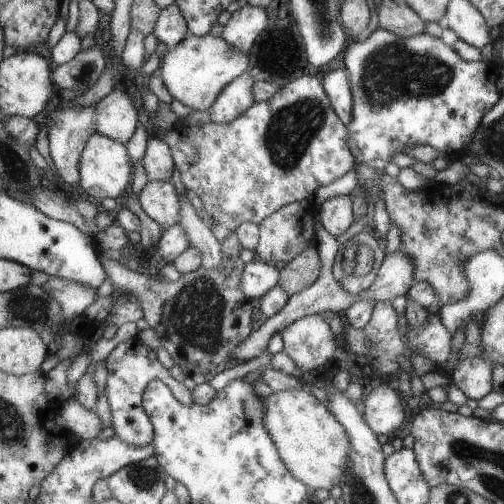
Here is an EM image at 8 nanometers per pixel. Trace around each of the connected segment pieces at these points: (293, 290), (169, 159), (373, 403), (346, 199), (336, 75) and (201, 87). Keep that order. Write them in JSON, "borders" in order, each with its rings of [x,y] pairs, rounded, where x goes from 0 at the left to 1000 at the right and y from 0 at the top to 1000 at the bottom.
{"borders":[[[[611,488],[603,492],[601,500],[595,500],[581,516],[567,520],[567,528],[556,536],[556,556],[552,565],[575,587],[583,585],[599,575],[607,575],[631,556],[635,548],[635,536],[639,534],[635,508],[627,490]]],[[[313,272],[298,274],[284,312],[284,325],[294,343],[294,359],[339,359],[347,339],[343,306],[337,294]]],[[[754,762],[742,772],[728,772],[724,782],[718,808],[724,835],[738,857],[770,865],[782,857],[782,849],[794,849],[806,829],[806,813],[786,774],[778,774],[770,762]]],[[[667,389],[635,413],[635,438],[653,464],[673,470],[698,452],[702,440],[696,389]]],[[[679,135],[659,139],[659,143],[645,147],[641,171],[657,198],[659,216],[665,218],[685,248],[694,246],[702,194],[698,192],[690,147]]],[[[373,69],[361,83],[341,97],[323,99],[321,133],[313,137],[329,177],[343,198],[357,202],[385,220],[413,220],[413,214],[435,196],[460,159],[482,149],[492,139],[492,111],[472,103],[440,75],[415,71]]]]}

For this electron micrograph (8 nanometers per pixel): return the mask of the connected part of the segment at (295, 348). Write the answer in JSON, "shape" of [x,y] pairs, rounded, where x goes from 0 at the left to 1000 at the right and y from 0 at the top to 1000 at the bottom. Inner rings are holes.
{"shape":[[[631,623],[591,631],[560,655],[562,698],[611,738],[647,722],[667,698],[667,669],[655,643]]]}

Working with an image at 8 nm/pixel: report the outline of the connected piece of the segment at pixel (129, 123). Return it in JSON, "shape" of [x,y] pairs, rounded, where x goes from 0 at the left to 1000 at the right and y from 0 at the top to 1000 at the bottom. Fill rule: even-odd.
{"shape":[[[242,175],[226,179],[190,210],[190,222],[194,264],[250,288],[262,280],[266,258],[274,258],[274,222],[258,187],[250,187]]]}

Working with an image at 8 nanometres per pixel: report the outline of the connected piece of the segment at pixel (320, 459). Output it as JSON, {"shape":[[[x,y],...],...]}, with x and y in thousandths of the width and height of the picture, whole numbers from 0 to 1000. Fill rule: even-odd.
{"shape":[[[567,770],[540,778],[524,796],[524,849],[538,861],[563,921],[587,946],[623,970],[655,974],[675,958],[696,903],[690,859],[681,841],[663,829],[619,782],[607,782],[597,770]]]}

